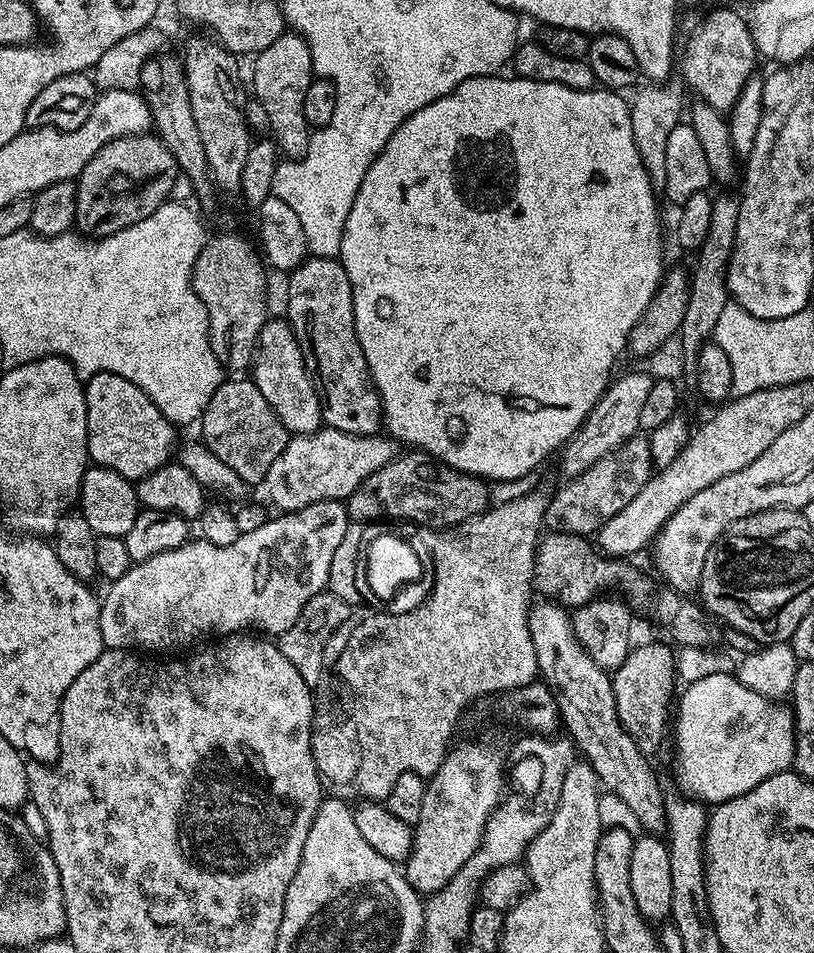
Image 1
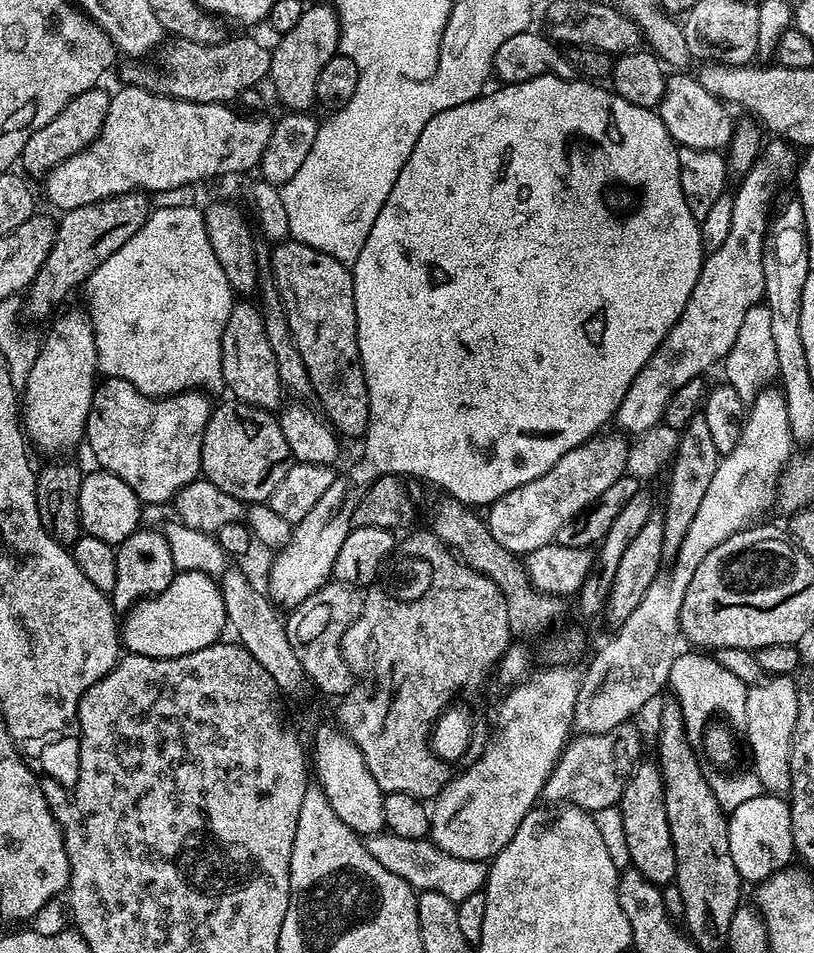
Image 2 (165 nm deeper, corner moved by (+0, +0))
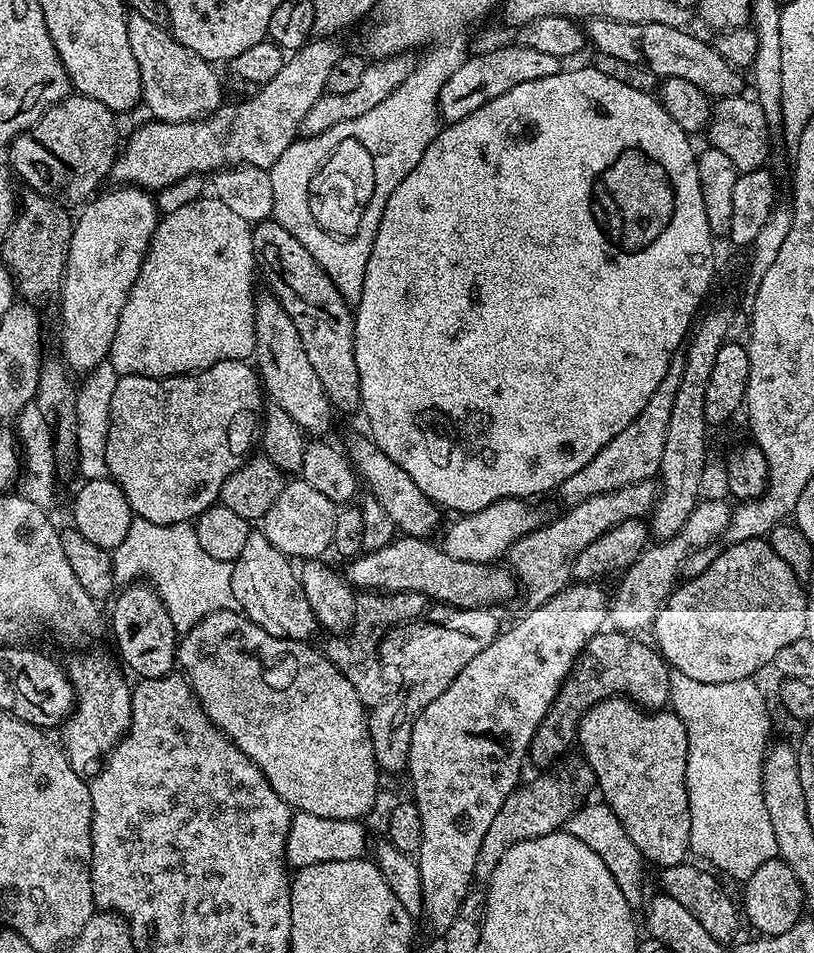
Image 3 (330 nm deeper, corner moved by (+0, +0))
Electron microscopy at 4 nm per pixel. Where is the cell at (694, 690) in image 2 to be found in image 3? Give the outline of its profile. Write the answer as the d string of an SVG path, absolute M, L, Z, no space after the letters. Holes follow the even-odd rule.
M673 671L670 678L670 701L671 711L676 713L676 717L686 726L688 735L688 757L686 758L686 790L688 791L688 805L690 806L690 842L689 849L696 852L704 860L709 860L711 867L717 873L729 876L732 880L747 882L767 860L773 859L777 855L776 843L774 842L774 826L770 826L770 814L766 812L766 802L764 801L764 786L762 784L762 774L764 773L764 753L769 747L768 731L772 728L772 720L768 717L768 704L764 701L764 692L756 685L755 679L739 680L738 682L694 682L694 678L686 678L686 674Z

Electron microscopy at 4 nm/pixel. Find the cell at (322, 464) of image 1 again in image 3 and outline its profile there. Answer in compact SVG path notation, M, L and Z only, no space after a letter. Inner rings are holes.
M292 478L285 483L274 506L266 510L262 518L262 531L289 558L320 558L325 555L324 551L332 548L337 511L338 505L326 498L326 494L314 490L314 486L310 486L303 478Z

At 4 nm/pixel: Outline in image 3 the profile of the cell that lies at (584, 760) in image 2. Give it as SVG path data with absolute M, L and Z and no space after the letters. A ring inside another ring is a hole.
M583 759L572 760L557 776L544 774L541 780L532 785L521 783L502 802L502 810L494 814L494 822L490 822L490 830L486 830L486 838L482 838L482 846L478 850L476 859L476 876L491 878L498 862L502 862L502 854L510 850L518 842L526 842L530 838L545 836L551 832L559 832L565 827L576 809L581 807L584 795L593 791L594 777L592 769Z

